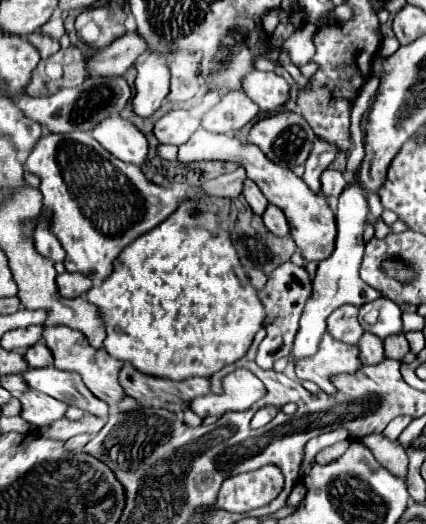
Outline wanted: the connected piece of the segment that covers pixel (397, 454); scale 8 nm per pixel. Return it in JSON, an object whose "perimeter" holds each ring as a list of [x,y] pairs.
{"perimeter":[[[367,434],[367,438],[361,438],[359,442],[363,442],[369,450],[373,450],[375,460],[381,466],[385,466],[391,474],[395,474],[395,476],[405,480],[407,464],[409,464],[405,446],[401,446],[397,440],[393,442],[393,440],[385,438],[383,434]]]}

